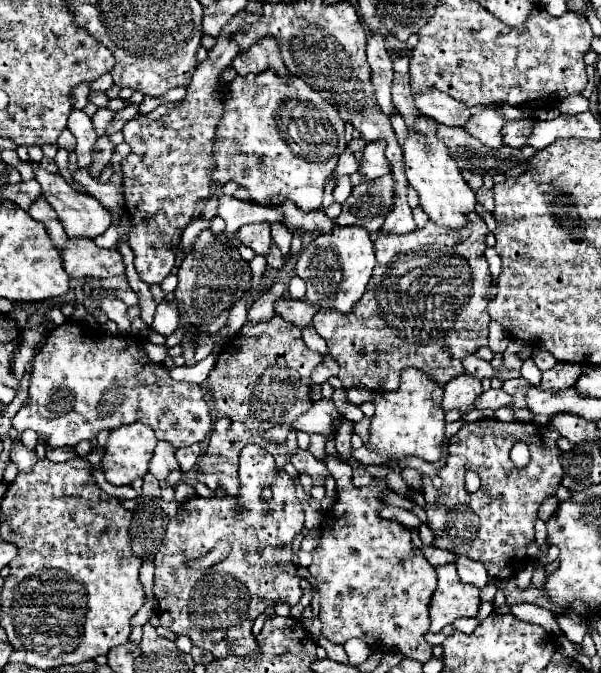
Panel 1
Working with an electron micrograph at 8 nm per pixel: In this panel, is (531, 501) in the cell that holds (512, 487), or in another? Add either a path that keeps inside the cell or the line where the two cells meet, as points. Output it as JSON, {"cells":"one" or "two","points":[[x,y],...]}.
{"cells":"one","points":[[520,495]]}

